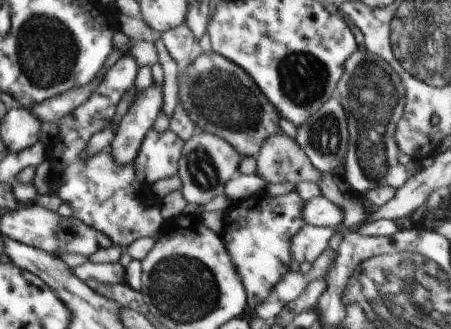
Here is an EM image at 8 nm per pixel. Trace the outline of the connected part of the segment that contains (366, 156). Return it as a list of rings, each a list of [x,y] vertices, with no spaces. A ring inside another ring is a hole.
[[[360,48],[347,59],[336,93],[349,125],[349,148],[344,163],[348,184],[360,198],[376,186],[401,188],[410,175],[397,160],[395,129],[405,108],[405,89],[398,74],[382,58]]]

